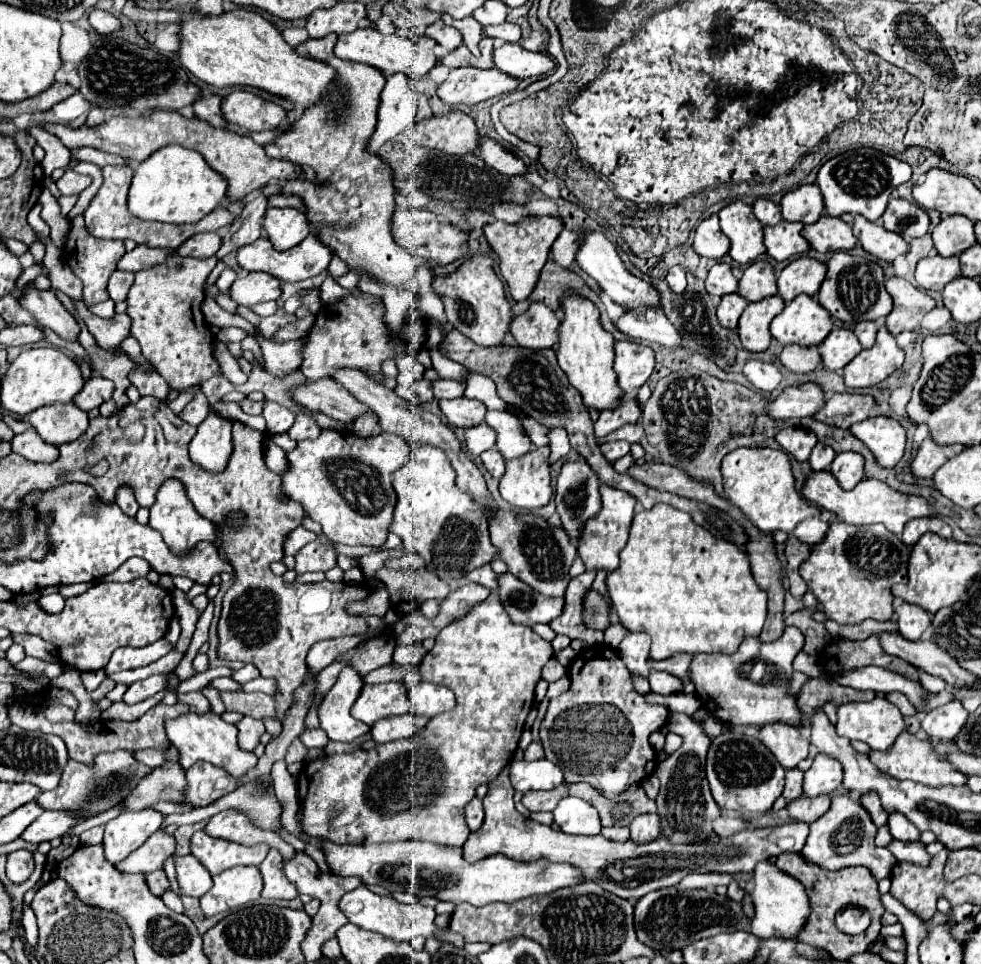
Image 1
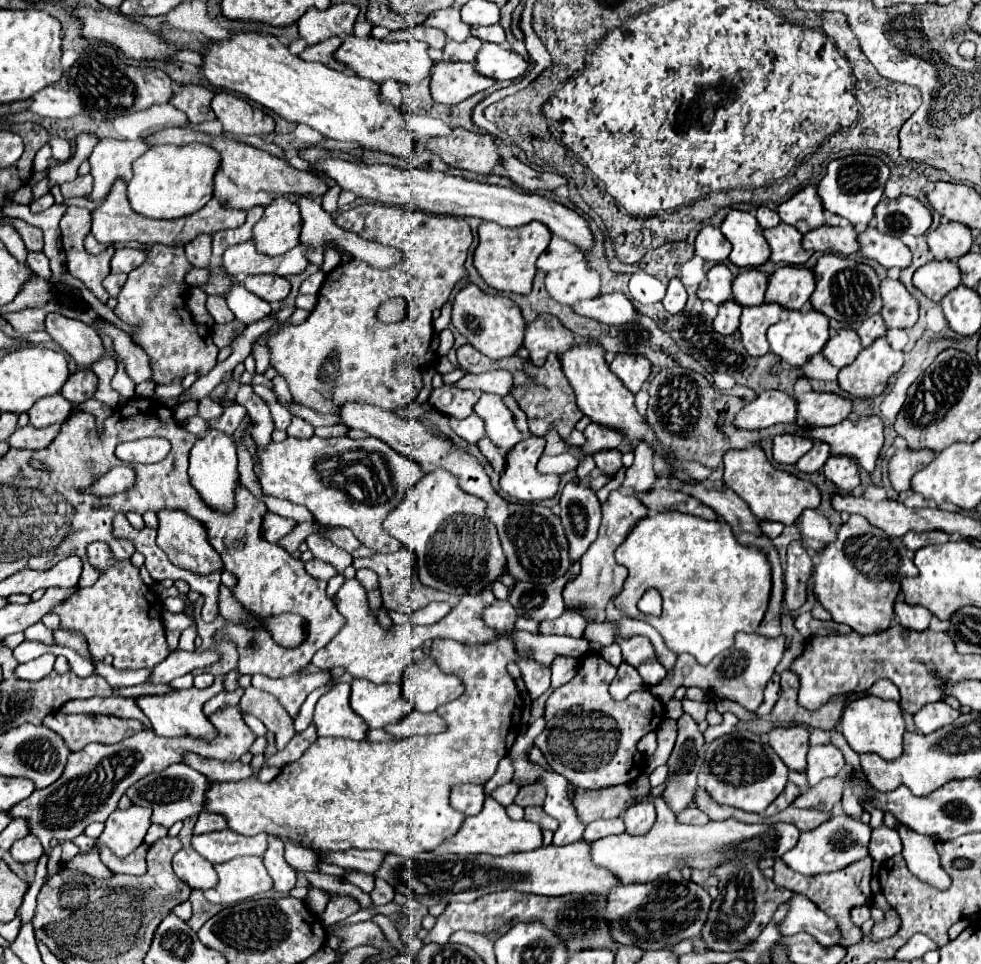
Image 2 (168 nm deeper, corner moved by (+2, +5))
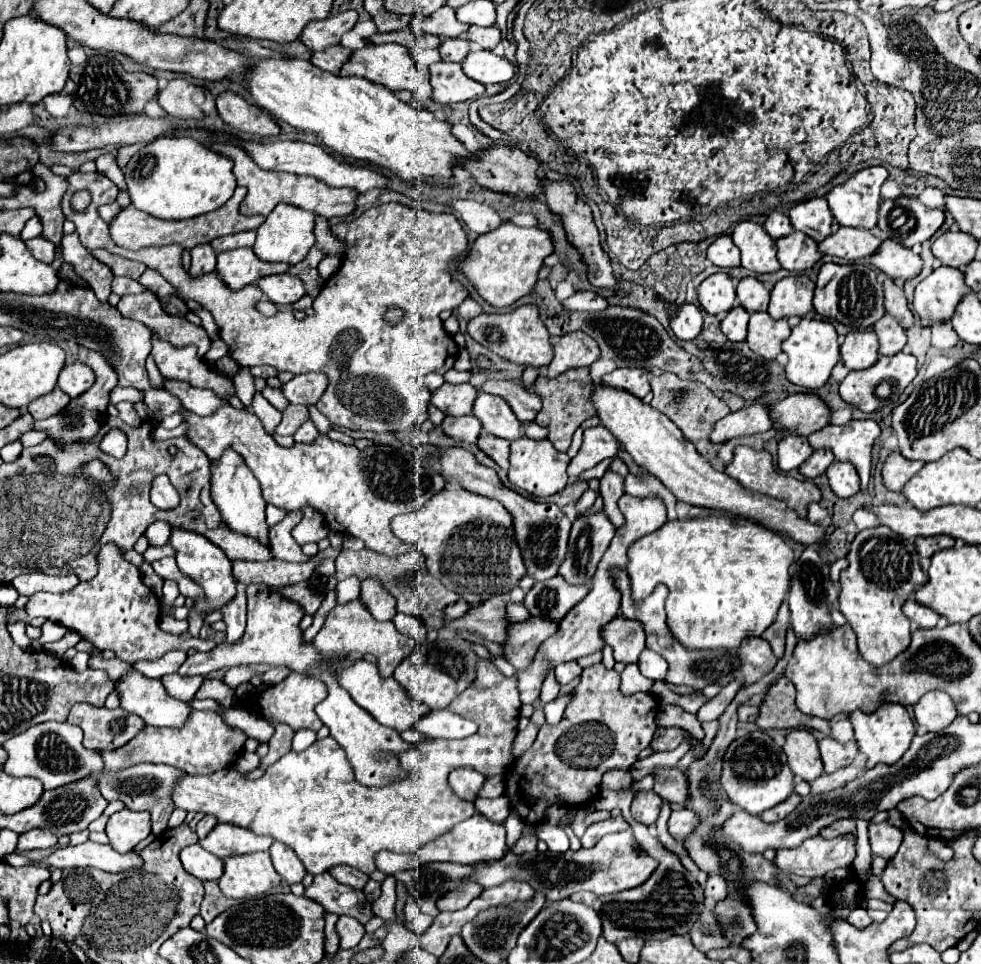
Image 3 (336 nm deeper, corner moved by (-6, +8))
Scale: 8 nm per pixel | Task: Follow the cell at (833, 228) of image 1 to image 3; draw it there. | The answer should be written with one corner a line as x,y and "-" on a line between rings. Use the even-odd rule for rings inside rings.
840,227
836,233
826,237
818,249
824,255
834,255
840,259
858,261
862,257
874,255
880,247
880,239
874,237
868,229
854,229
854,227

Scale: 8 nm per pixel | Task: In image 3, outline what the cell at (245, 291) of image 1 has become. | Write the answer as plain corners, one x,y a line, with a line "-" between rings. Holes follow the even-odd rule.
280,273
280,275
268,275
258,281
258,287
264,291
264,295
278,307
286,307
296,303
298,299
304,297
306,289
304,283
290,275
290,273

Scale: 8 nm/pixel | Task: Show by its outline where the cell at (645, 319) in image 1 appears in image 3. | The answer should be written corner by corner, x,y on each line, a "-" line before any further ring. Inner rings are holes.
578,291
572,297
564,299
562,305
568,311
602,311
602,309
608,307
606,299
596,295
594,291

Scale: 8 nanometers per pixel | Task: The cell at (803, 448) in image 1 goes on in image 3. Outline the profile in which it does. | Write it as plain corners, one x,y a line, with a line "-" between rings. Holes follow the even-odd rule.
800,435
784,437
778,443
778,469
784,473
790,469
798,469
812,455
812,451
814,449
810,447
806,437

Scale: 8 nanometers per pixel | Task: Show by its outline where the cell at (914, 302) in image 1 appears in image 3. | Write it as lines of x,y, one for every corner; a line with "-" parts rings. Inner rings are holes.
892,279
884,281
884,307
886,307
886,313
896,317
904,329
908,329
914,323
914,317
906,303
904,291
900,287
896,287

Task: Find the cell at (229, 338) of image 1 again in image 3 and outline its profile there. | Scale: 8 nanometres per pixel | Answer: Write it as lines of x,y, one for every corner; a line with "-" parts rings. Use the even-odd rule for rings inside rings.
218,338
212,341
211,347
209,351
204,356
204,359
208,363
215,363
221,357
225,356
229,351
228,346
222,341
222,339

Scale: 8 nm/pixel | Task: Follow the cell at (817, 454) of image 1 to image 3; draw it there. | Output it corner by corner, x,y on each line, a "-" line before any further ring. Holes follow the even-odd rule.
818,449
818,451
812,453
812,457
808,457
808,459
800,465
798,471
800,471
806,479
814,479
814,477
822,475
822,473
830,467
832,461
834,461
832,451
828,451
828,449

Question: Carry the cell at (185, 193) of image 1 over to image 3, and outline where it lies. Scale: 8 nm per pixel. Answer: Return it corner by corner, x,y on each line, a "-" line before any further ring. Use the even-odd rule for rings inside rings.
192,137
156,139
144,145
124,167
130,201
136,209
164,220
184,220
222,207
236,189
232,161

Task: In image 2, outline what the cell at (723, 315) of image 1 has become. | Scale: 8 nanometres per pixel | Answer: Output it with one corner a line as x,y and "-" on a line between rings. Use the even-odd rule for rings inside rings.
732,298
728,302
722,302
718,308
718,316
714,318
714,330
720,334
732,334
738,330
738,320
740,320
742,306
734,302

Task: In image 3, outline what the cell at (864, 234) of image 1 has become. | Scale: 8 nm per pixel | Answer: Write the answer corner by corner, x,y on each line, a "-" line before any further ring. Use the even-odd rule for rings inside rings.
886,239
880,249
870,257
870,263
886,273
890,279
914,279
922,271
922,259
900,243

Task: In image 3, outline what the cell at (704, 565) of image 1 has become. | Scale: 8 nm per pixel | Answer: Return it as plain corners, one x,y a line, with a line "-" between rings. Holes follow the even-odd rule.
720,515
720,517
696,517
696,519
676,519
676,521
668,521
666,525
662,525
658,531
648,533
644,537
640,537
636,543
632,543
632,547
628,549
628,575
632,581
632,597
636,601
646,599
656,585
664,583
668,585
668,627
674,633
674,637
688,649
730,649
730,647
738,647
746,637
760,637
764,633
766,627
770,627
776,621
776,613
788,593
790,587
790,565
794,563
794,551
792,547
774,531
760,527
758,523
750,521
750,519
740,519
740,517
728,517
728,515

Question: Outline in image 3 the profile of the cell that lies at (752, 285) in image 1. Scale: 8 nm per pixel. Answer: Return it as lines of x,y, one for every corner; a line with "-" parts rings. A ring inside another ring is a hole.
746,277
736,287
736,299
748,313
766,311
770,301
770,291
758,279

